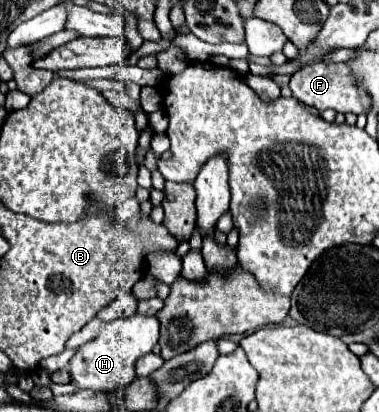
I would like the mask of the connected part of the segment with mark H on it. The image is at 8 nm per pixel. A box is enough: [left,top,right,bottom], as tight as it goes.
[69,313,159,393]

